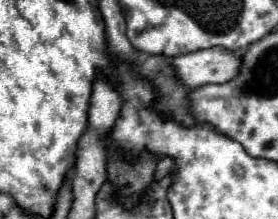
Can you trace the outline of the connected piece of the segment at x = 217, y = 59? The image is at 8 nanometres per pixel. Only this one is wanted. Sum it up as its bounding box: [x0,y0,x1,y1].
[171,47,241,89]

